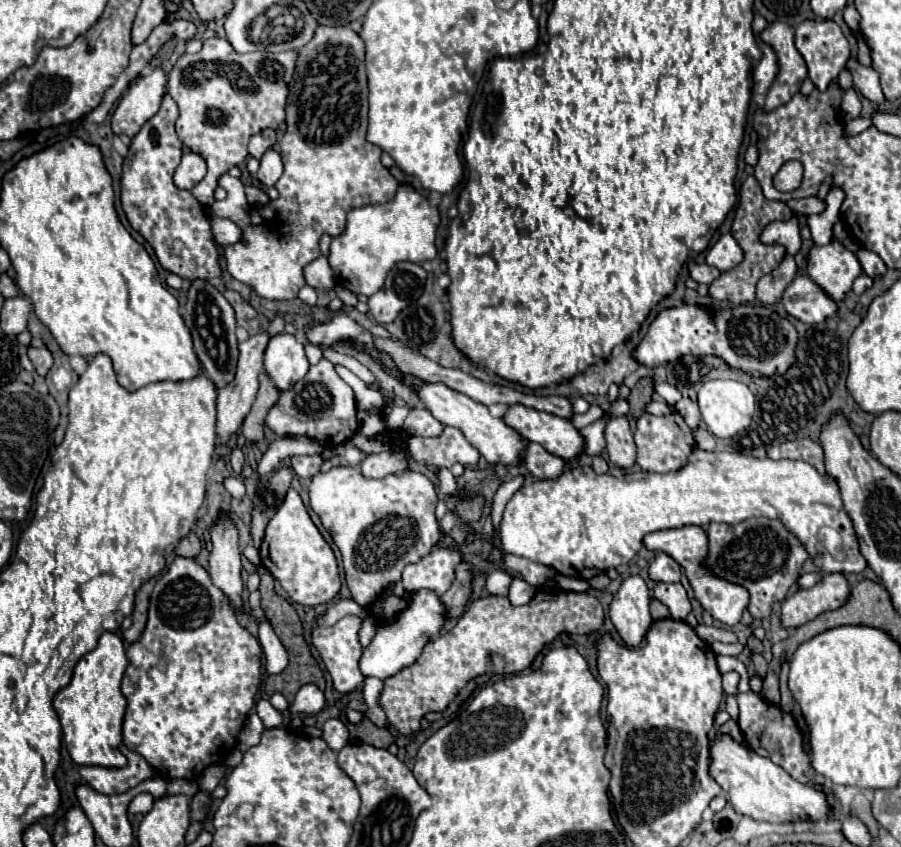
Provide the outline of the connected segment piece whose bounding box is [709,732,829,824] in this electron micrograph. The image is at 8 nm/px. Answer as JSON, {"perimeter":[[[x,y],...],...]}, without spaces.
{"perimeter":[[[715,734],[715,740],[709,748],[709,774],[723,788],[729,802],[739,814],[745,814],[753,820],[763,822],[793,822],[795,818],[813,818],[823,820],[829,814],[829,804],[823,792],[817,792],[813,786],[793,780],[781,766],[773,764],[769,758],[751,758],[751,752],[735,742],[729,734]]]}

